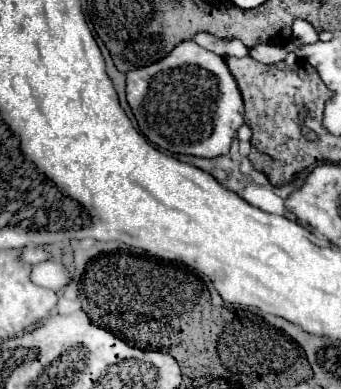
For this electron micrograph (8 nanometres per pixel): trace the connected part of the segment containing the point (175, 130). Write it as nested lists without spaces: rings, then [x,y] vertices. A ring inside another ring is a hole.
[[[192,40],[180,43],[159,63],[129,71],[127,103],[137,119],[141,133],[151,143],[171,153],[185,153],[197,157],[227,155],[237,129],[243,125],[245,113],[239,85],[231,71],[227,71],[225,57],[200,47]]]

